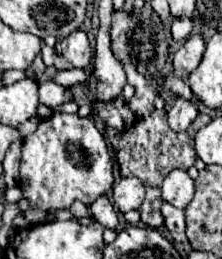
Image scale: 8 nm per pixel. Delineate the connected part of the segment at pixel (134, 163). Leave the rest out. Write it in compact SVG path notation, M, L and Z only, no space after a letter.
M154 109L146 119L136 119L130 127L124 127L122 131L118 131L114 127L106 127L106 137L112 143L116 161L120 165L120 173L122 175L134 175L134 177L142 179L142 183L146 187L144 203L138 209L142 221L148 227L160 227L164 223L162 215L160 215L160 207L164 203L164 199L160 195L160 187L162 187L164 177L172 169L178 169L178 167L188 169L188 167L192 167L194 161L196 161L196 157L192 157L192 159L184 157L184 149L186 147L182 147L182 143L178 139L178 133L174 133L170 129L168 119L166 119L166 111L156 111Z

